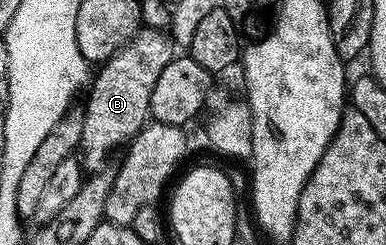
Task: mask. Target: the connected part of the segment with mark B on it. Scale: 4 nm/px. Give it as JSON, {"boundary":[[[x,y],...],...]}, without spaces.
{"boundary":[[[142,28],[117,54],[105,60],[98,73],[96,70],[87,89],[89,98],[83,102],[85,114],[79,157],[86,170],[101,168],[117,148],[120,150],[145,128],[151,117],[151,91],[155,91],[163,67],[171,63],[174,55],[175,45],[168,32]]]}

